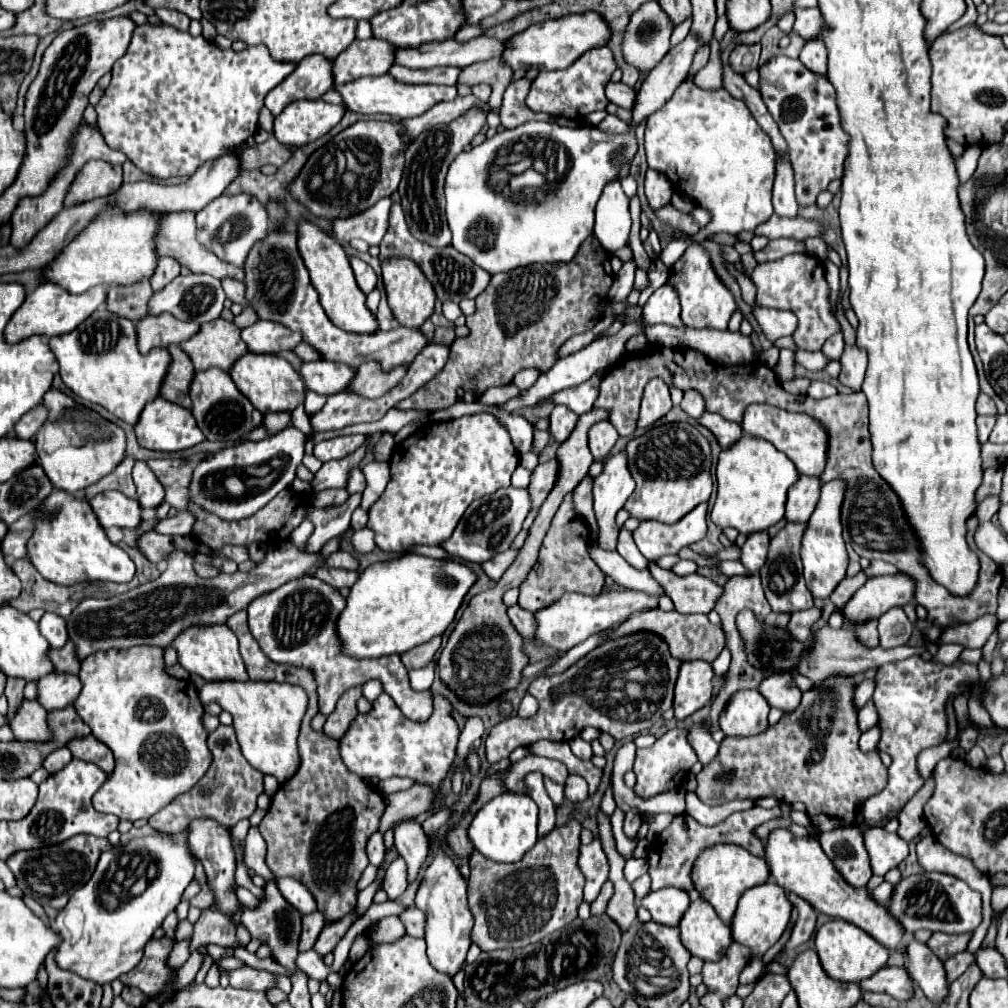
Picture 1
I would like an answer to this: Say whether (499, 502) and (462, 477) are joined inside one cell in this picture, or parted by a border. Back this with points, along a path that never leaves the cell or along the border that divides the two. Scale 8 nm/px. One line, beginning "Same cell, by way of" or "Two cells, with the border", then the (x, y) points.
Two cells, with the border (451, 536), (457, 524), (461, 521), (463, 514), (465, 514), (474, 501), (484, 497), (484, 495), (494, 494), (497, 490), (511, 485)

